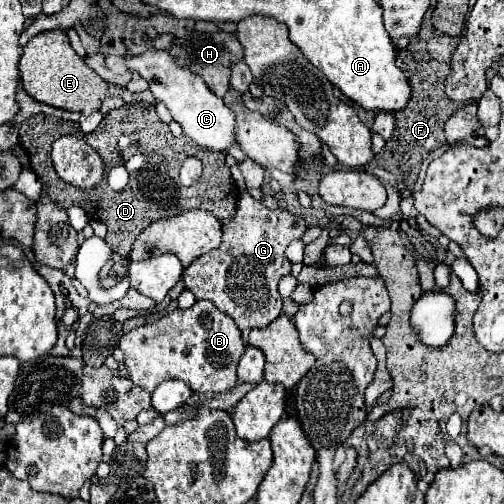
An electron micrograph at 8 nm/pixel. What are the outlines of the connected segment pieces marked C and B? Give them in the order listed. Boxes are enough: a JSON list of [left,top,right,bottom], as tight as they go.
[[124,49,236,153],[118,301,246,393]]

